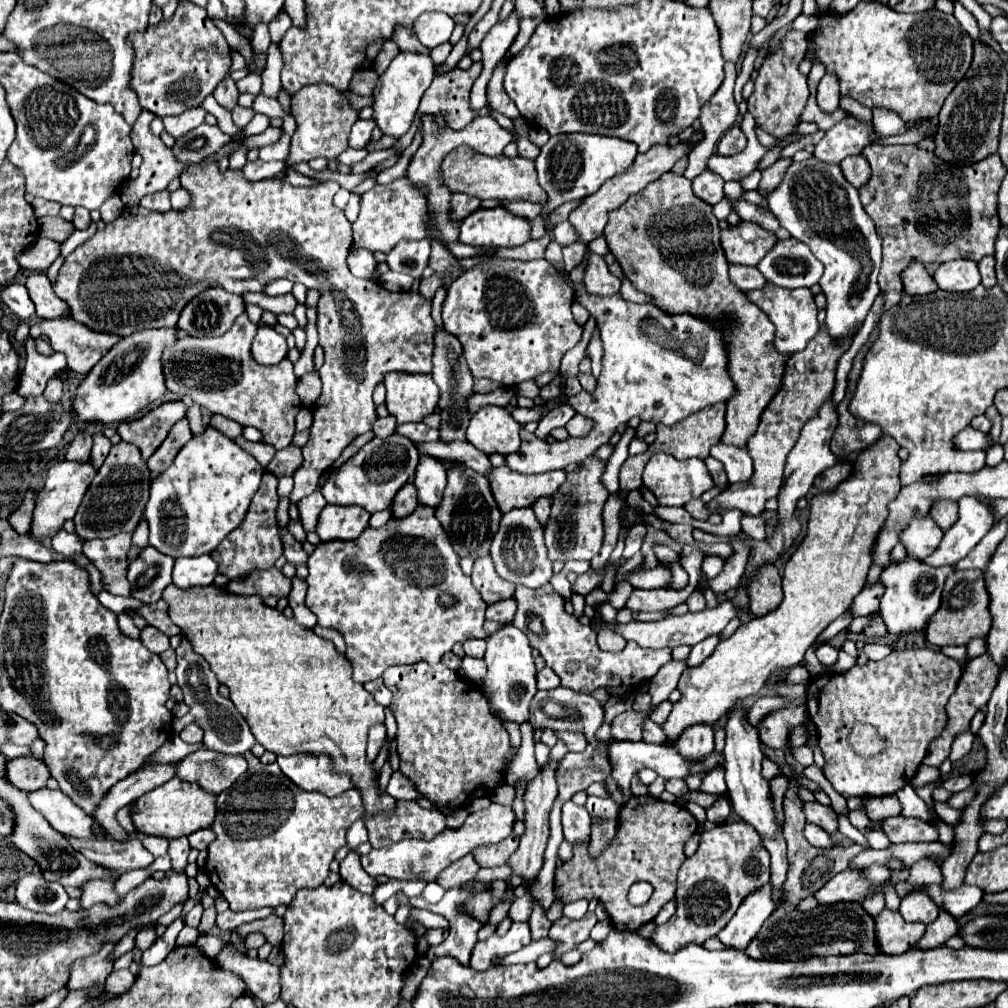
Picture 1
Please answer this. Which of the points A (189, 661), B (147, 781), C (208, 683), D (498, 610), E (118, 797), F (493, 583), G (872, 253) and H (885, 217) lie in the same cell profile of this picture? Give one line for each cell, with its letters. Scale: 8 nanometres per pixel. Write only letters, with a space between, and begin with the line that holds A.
A C
B E
D
F
G
H

